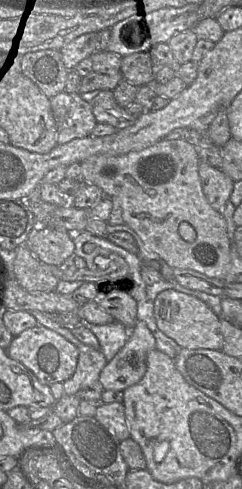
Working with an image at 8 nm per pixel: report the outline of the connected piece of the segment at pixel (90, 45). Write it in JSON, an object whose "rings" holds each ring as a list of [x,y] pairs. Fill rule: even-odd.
{"rings":[[[105,29],[76,38],[60,51],[64,64],[68,69],[74,69],[79,62],[93,54],[108,51],[110,37],[110,29]]]}

